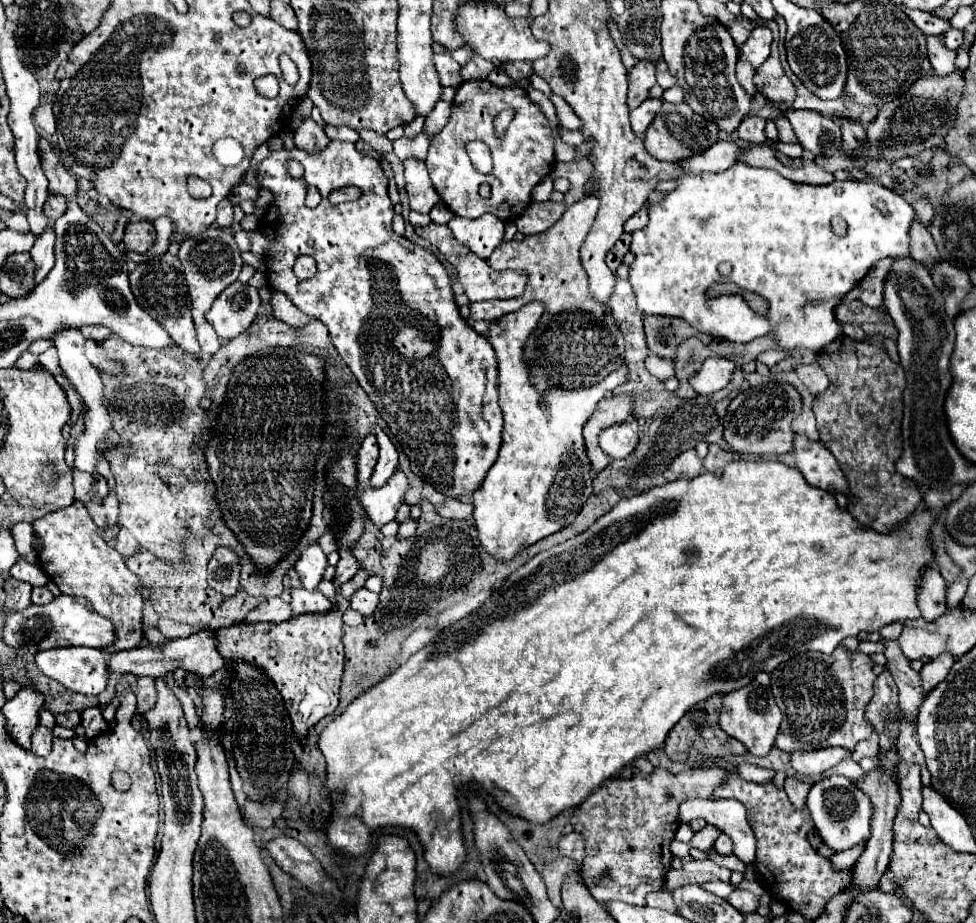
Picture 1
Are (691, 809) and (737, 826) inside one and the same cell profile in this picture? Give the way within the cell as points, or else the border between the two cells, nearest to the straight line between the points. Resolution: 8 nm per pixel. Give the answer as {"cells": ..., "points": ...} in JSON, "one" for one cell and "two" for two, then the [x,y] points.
{"cells":"one","points":[[731,815]]}

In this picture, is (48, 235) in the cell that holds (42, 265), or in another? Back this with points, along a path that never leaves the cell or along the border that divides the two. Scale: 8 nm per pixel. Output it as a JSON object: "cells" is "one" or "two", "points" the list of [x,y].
{"cells":"one","points":[[41,251]]}

